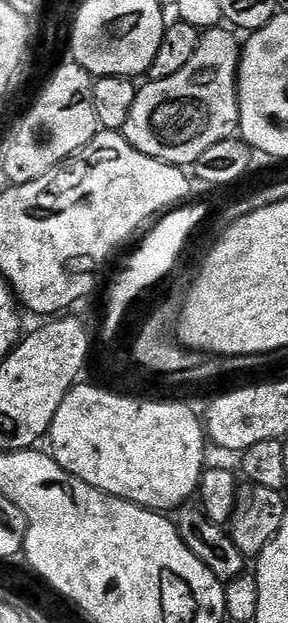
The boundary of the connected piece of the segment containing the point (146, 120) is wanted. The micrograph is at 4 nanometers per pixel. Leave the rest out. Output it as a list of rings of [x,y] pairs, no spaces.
[[[228,29],[205,30],[194,57],[182,70],[174,77],[166,77],[166,81],[145,82],[145,87],[137,90],[122,134],[138,153],[188,169],[210,145],[218,145],[218,141],[226,141],[239,132],[236,76],[240,74],[242,43],[231,34],[235,35]]]

